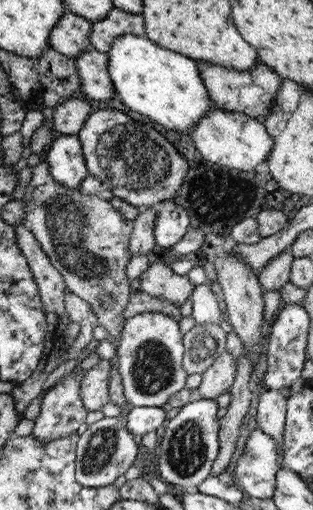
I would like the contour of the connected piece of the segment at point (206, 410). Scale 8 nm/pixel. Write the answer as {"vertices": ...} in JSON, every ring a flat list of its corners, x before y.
{"vertices":[[202,398,185,403,177,414,168,420,161,436,161,443,155,452,153,474,172,490,177,491,186,486,197,487,209,476,219,449,217,408,214,399]]}

